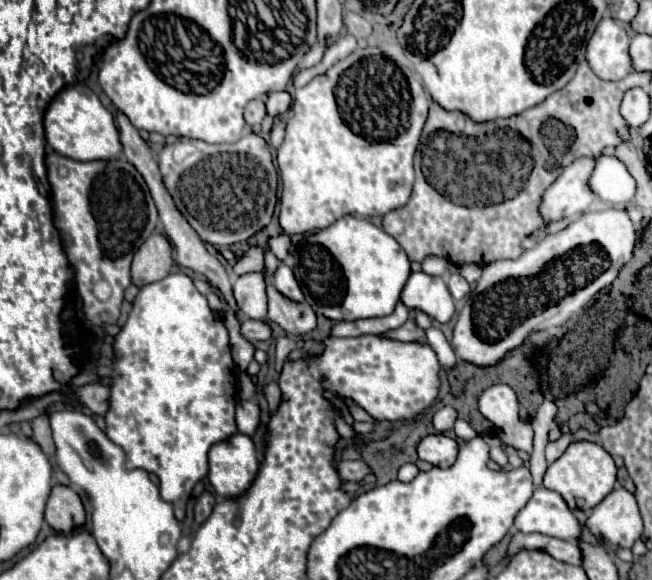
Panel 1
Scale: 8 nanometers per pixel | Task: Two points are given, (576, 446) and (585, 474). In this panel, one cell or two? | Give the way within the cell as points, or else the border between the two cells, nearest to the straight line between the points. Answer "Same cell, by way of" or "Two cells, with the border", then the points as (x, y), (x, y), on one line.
Same cell, by way of (581, 460)

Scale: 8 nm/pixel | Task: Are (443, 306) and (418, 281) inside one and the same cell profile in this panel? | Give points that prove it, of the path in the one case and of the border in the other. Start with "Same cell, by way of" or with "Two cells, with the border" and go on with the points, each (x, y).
Same cell, by way of (430, 296)

